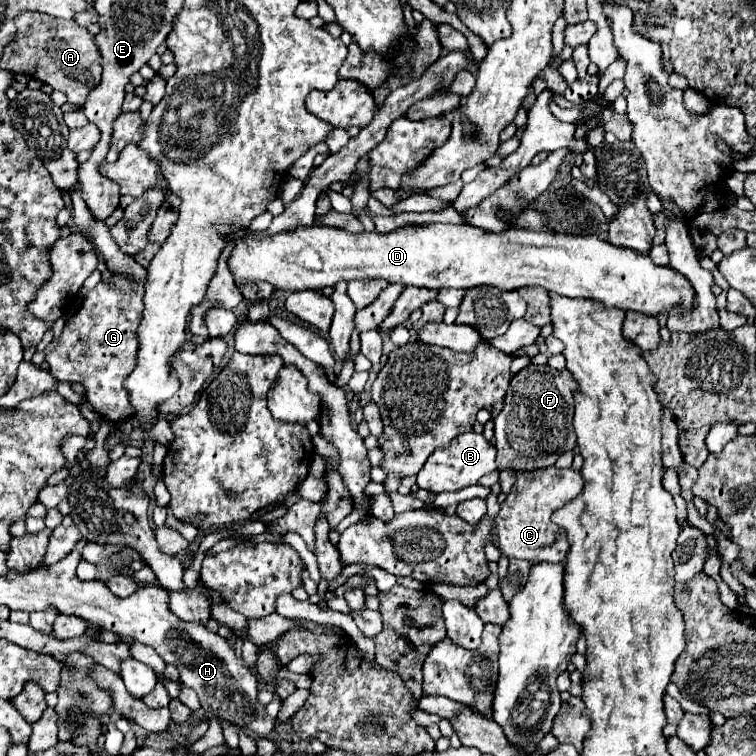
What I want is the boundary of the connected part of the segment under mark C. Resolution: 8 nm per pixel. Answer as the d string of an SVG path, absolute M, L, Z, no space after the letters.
M547 467L543 471L517 473L517 481L507 499L501 503L499 515L495 517L501 551L507 557L527 559L531 563L541 563L541 561L563 563L569 551L569 543L565 531L551 521L551 513L563 507L575 495L579 495L579 491L583 491L583 479L581 473L571 467L569 469Z

